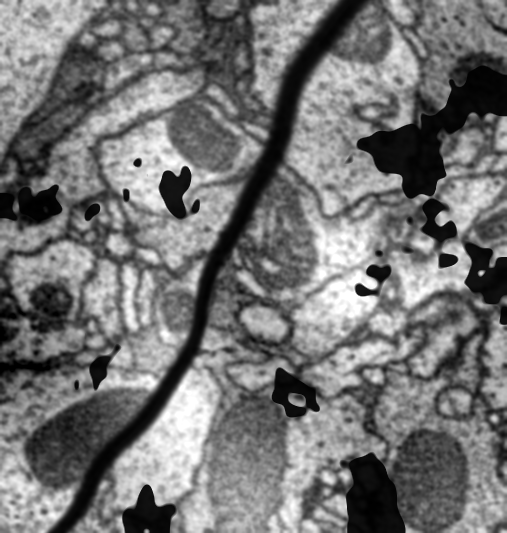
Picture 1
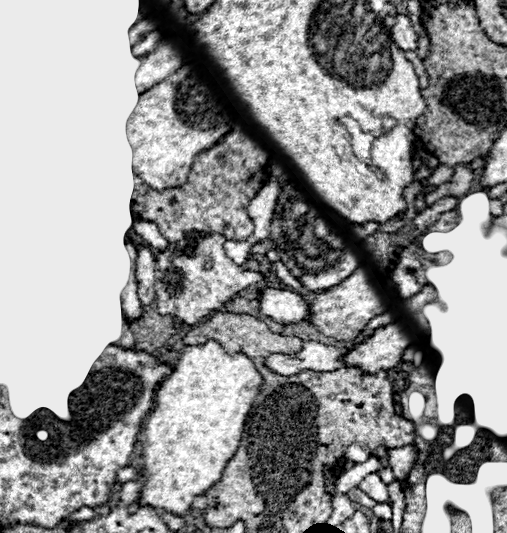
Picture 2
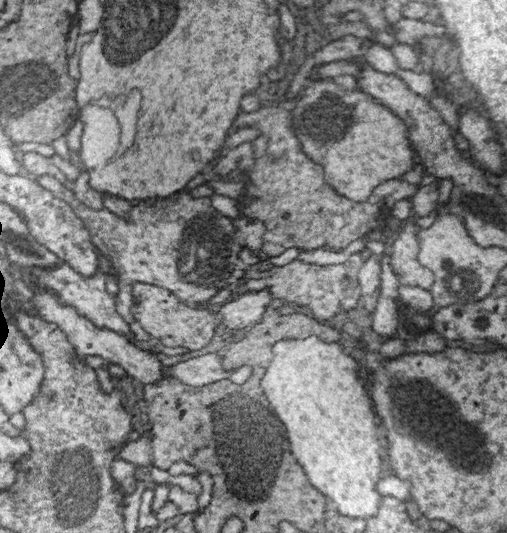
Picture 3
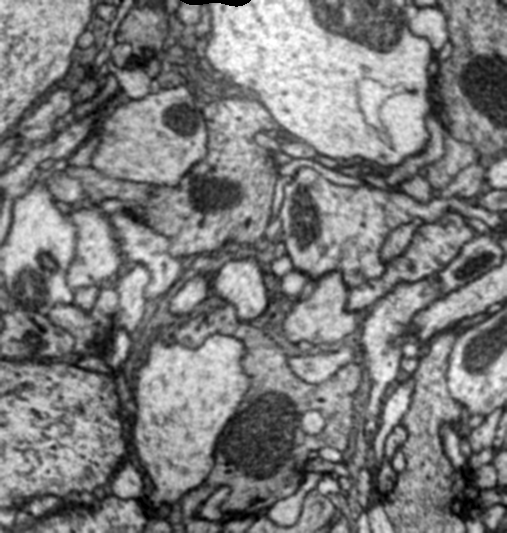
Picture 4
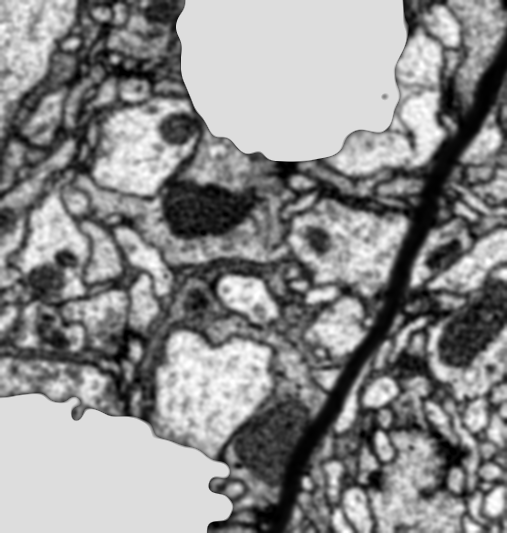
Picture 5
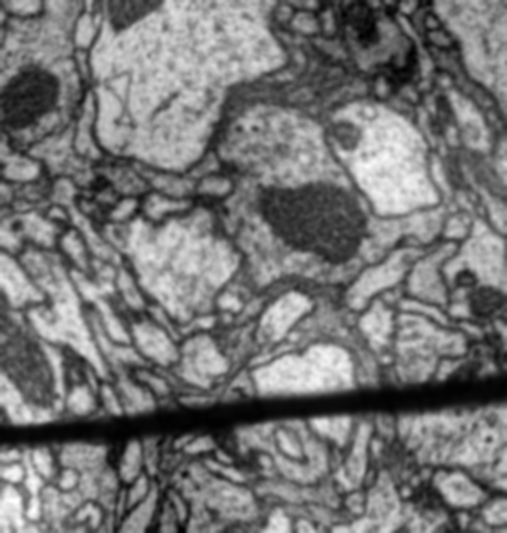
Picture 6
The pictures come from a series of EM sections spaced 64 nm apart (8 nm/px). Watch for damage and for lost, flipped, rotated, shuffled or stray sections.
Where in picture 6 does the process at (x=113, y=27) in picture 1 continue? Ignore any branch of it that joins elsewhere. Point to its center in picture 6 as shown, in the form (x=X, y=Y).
(x=408, y=2)

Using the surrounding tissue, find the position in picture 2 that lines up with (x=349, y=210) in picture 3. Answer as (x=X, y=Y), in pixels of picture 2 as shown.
(x=166, y=199)

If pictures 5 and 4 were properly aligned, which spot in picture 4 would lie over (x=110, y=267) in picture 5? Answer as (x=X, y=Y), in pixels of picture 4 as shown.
(x=99, y=261)

